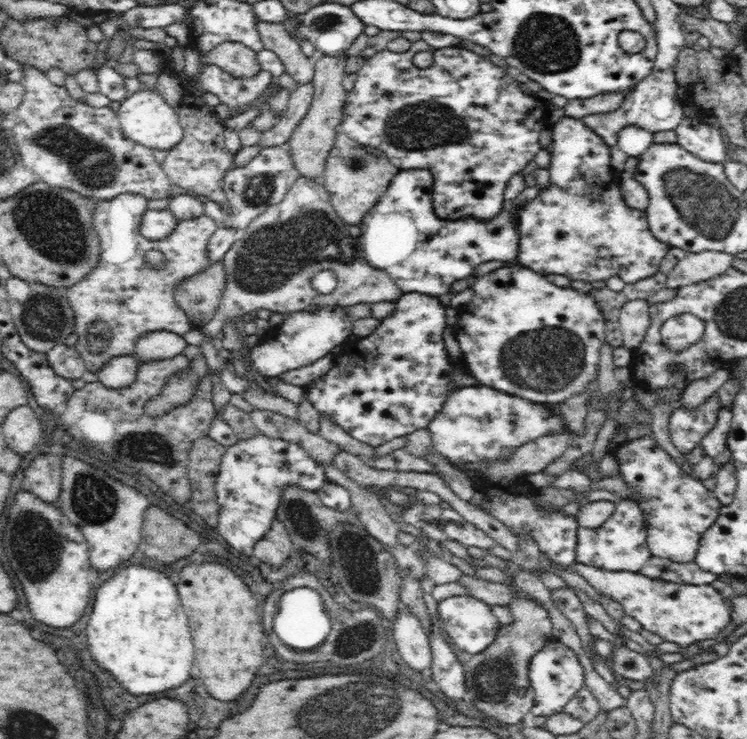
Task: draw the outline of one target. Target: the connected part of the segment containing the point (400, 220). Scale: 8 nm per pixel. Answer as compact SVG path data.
M428 169L402 170L391 180L384 196L376 202L370 212L364 215L360 227L360 250L362 257L372 269L384 271L403 293L422 293L433 297L442 296L450 292L450 287L456 280L472 276L472 271L483 262L502 260L510 262L518 257L520 233L512 225L513 203L518 194L527 187L527 179L522 173L514 174L507 182L503 193L503 208L490 220L476 220L475 218L460 218L460 220L442 220L434 214L432 206L434 177Z

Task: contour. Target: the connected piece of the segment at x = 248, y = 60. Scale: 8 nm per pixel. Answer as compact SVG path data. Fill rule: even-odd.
M223 42L208 54L200 54L201 66L213 64L236 78L260 74L257 52L238 42Z

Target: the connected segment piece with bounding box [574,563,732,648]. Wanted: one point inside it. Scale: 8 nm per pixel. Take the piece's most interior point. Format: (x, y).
(685, 614)

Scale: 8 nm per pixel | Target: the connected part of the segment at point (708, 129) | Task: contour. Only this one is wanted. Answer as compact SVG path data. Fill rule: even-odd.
M684 117L675 128L677 143L706 162L724 163L727 149L720 129L698 117Z

